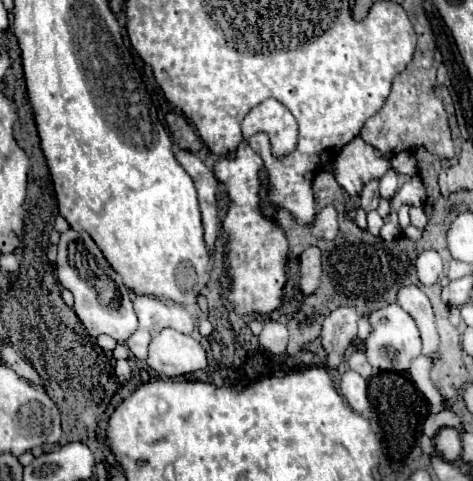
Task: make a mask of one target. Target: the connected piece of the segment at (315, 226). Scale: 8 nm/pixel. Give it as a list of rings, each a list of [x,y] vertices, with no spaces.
[[[334,206],[322,208],[312,222],[312,234],[316,238],[332,240],[336,236],[336,230],[338,230],[338,210]]]

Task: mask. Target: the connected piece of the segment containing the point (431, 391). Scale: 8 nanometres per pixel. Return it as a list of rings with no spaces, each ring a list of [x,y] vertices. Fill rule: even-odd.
[[[418,356],[412,362],[410,368],[410,376],[416,384],[416,388],[426,396],[426,400],[430,402],[430,412],[440,412],[440,404],[442,404],[442,396],[436,390],[436,386],[430,380],[430,360],[424,356]]]

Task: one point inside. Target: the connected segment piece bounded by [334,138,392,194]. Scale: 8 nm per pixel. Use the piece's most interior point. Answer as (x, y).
(357, 164)

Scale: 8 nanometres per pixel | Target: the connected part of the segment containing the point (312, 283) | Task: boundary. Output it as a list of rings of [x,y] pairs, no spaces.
[[[310,246],[300,256],[300,290],[302,294],[312,294],[320,286],[322,276],[322,252],[316,246]]]

